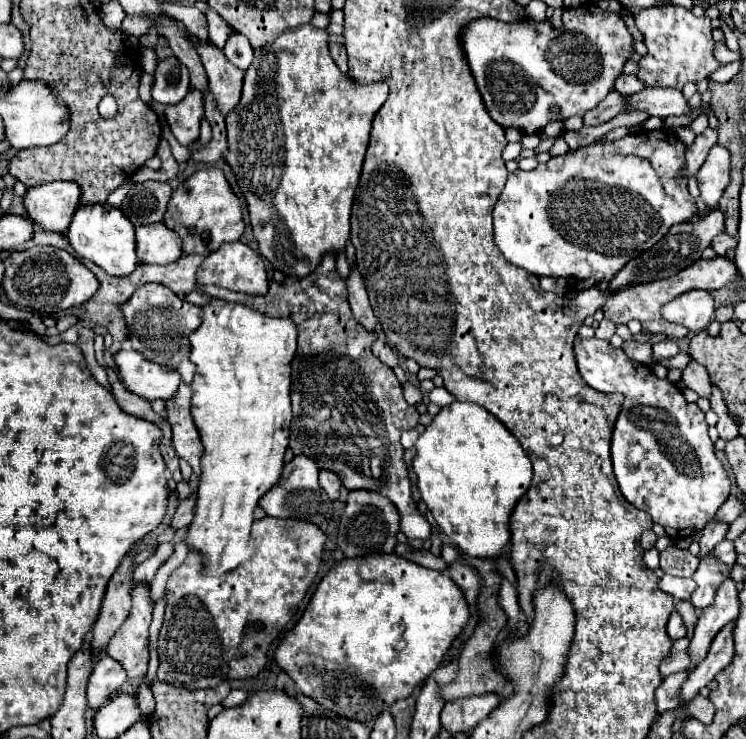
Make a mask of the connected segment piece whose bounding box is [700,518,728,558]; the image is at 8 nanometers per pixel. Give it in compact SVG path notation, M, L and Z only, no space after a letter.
M710 520L708 526L704 528L704 534L700 538L700 558L708 554L708 550L712 550L718 542L724 540L726 536L726 530L728 530L728 524L720 522L720 520Z

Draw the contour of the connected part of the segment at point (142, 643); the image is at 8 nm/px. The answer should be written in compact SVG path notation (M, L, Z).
M134 584L132 590L132 610L126 622L116 630L106 646L106 654L122 664L128 678L142 678L148 670L148 628L152 622L152 606L150 606L150 590L146 584Z

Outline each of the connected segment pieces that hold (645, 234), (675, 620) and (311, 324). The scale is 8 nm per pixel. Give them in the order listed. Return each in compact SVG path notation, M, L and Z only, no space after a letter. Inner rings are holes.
M662 128L662 130L654 130L654 132L648 132L648 130L640 130L636 134L628 134L620 140L614 140L614 142L604 142L604 140L596 140L584 148L578 148L578 150L568 150L566 154L562 156L552 156L546 164L538 164L534 170L530 172L524 172L524 170L516 170L512 174L508 174L508 182L496 202L496 212L494 212L494 240L496 240L496 246L502 250L502 254L506 256L508 262L512 262L514 266L520 266L536 276L562 276L568 280L568 286L576 292L580 290L586 290L586 288L592 288L596 286L598 282L606 280L610 282L612 276L622 270L622 266L626 266L626 262L630 262L634 256L638 256L638 250L648 250L652 248L668 230L670 226L674 224L680 224L680 222L686 222L694 216L696 212L696 200L688 194L688 188L686 188L686 182L680 178L682 174L682 166L686 164L686 146L680 142L680 138Z
M672 612L670 620L668 620L668 636L672 640L678 640L678 638L686 636L686 626L684 626L684 622L682 622L682 618L680 618L678 612Z
M326 254L318 270L302 280L286 278L282 284L272 282L266 296L254 296L252 308L266 316L290 318L298 326L298 350L292 360L292 428L290 428L290 450L312 458L320 468L338 472L344 488L368 490L390 498L400 514L400 530L408 538L430 540L430 522L416 512L412 498L412 484L404 462L404 448L400 434L412 430L420 422L420 414L402 396L402 386L394 376L392 368L380 362L370 346L376 340L374 332L360 326L348 306L346 284L336 272L334 254Z

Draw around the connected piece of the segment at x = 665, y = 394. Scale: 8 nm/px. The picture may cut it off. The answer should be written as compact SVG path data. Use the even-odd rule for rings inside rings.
M578 336L574 342L574 352L578 370L588 386L596 388L598 392L624 394L624 406L612 434L614 474L622 496L638 510L648 512L652 520L662 524L670 534L690 532L692 536L694 532L702 530L730 496L730 478L722 462L714 454L714 444L708 438L708 424L704 420L704 412L696 404L686 402L682 390L678 390L678 386L672 384L668 378L656 378L646 364L630 360L622 352L622 348L614 348L606 340Z

